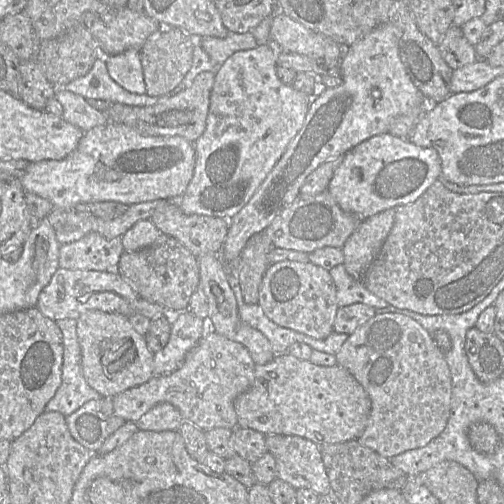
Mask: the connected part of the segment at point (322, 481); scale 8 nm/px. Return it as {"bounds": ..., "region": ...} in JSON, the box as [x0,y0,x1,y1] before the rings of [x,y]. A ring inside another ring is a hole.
{"bounds":[265,435,332,495],"region":[[[296,435],[265,436],[268,452],[276,461],[277,478],[295,489],[311,489],[318,495],[332,490],[317,444]]]}

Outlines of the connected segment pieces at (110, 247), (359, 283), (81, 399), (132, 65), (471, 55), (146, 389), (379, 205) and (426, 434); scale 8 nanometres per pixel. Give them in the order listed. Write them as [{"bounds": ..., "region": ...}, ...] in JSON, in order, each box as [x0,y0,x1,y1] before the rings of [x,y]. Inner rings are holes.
[{"bounds":[59,232,124,270],"region":[[[97,232],[61,245],[59,267],[70,270],[115,270],[124,252],[122,237],[107,239]]]},{"bounds":[329,264,390,308],"region":[[[343,264],[329,270],[336,286],[336,297],[339,307],[354,303],[363,303],[373,308],[385,308],[390,304],[371,293],[362,280],[356,280],[348,274]]]},{"bounds":[45,319,102,416],"region":[[[76,319],[55,321],[63,339],[61,384],[45,406],[45,411],[58,411],[68,416],[90,400],[102,396],[87,383],[81,367],[81,349],[76,332]]]},{"bounds":[105,48,146,94],"region":[[[130,48],[105,60],[111,78],[128,92],[146,94],[140,49]]]},{"bounds":[437,25,478,70],"region":[[[455,25],[447,30],[437,47],[442,58],[452,70],[478,60],[474,46],[465,38],[461,27]]]},{"bounds":[112,329,255,431],"region":[[[209,329],[176,370],[153,376],[147,382],[117,394],[112,398],[113,410],[115,415],[126,422],[136,422],[156,404],[169,402],[179,410],[184,421],[194,424],[203,431],[218,427],[235,430],[238,424],[234,401],[251,386],[255,365],[245,346]]]},{"bounds":[327,133,443,220],"region":[[[383,133],[361,142],[344,155],[327,191],[343,211],[364,220],[387,209],[414,202],[437,179],[441,181],[443,178],[440,157],[435,149],[419,147],[409,139]]]},{"bounds":[335,312,452,458],"region":[[[395,312],[376,314],[361,325],[354,333],[349,335],[340,350],[335,354],[335,357],[337,364],[346,368],[356,378],[371,400],[371,412],[367,426],[362,435],[358,438],[359,443],[363,446],[374,450],[383,457],[392,458],[407,450],[426,446],[446,427],[451,411],[452,377],[448,363],[445,359],[445,353],[439,349],[436,342],[433,340],[432,335],[411,317]]]}]

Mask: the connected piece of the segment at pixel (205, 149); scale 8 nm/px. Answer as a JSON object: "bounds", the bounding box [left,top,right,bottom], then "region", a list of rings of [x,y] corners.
{"bounds":[177,43,312,219],"region":[[[271,43],[232,54],[215,72],[204,133],[196,140],[193,177],[177,200],[188,215],[198,214],[223,219],[234,217],[252,198],[301,129],[312,97],[286,85],[277,76],[277,47]]]}

